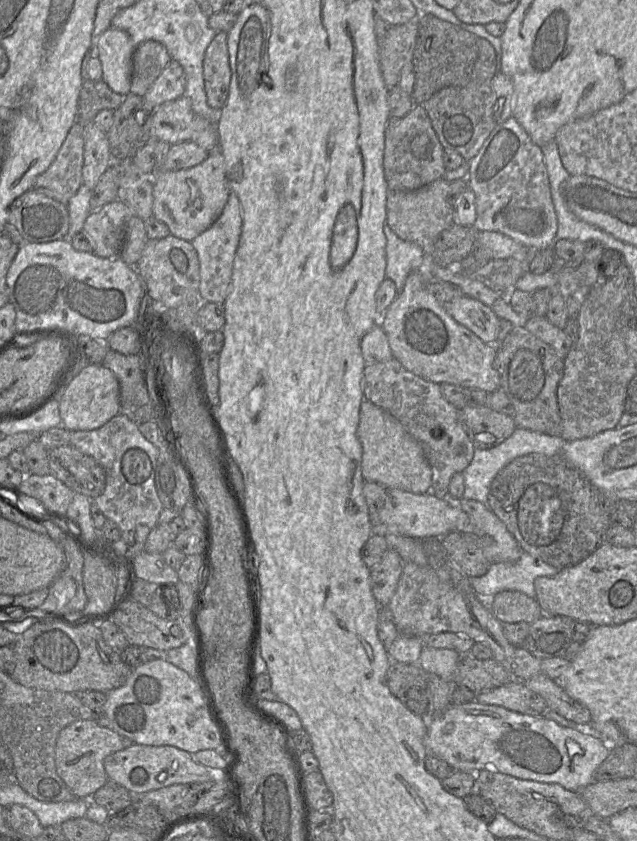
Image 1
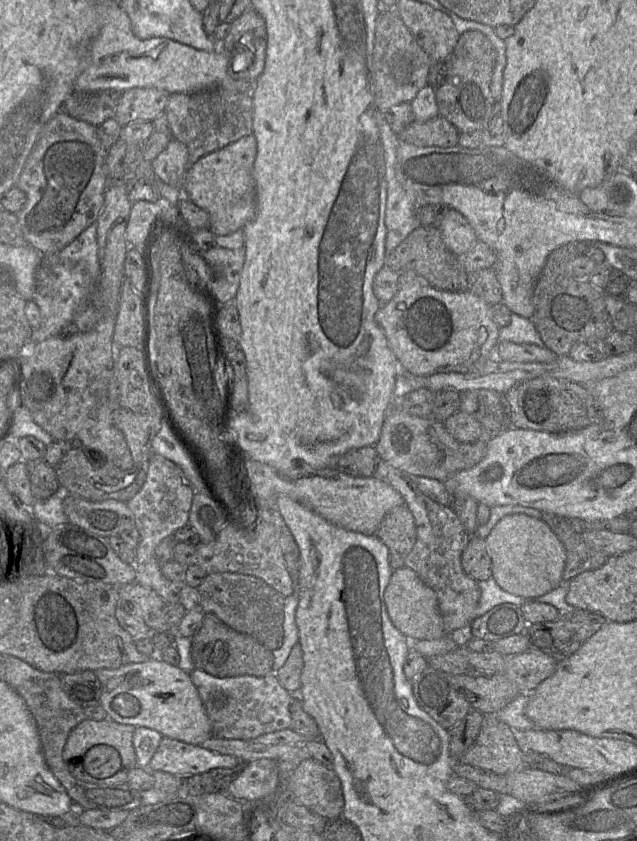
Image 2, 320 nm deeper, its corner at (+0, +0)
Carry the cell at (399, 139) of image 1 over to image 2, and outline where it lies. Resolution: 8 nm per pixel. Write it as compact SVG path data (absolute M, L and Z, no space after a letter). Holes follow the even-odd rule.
M440 115L425 122L414 120L398 134L399 140L419 147L454 147L458 137L455 126Z

